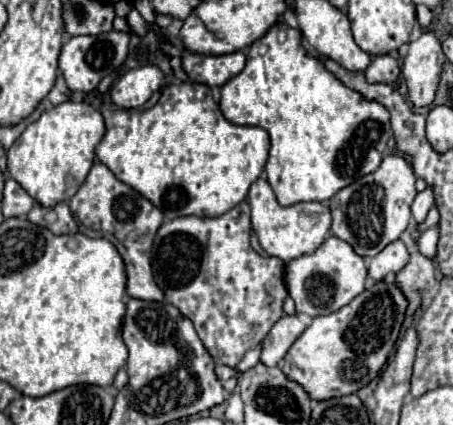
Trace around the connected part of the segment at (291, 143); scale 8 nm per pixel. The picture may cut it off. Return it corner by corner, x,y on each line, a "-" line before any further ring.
283,16
263,38
249,46
245,68
221,86
219,106
229,122
245,122
251,126
261,126
269,132
271,150
265,172
281,206
311,200
325,202
341,188
353,184
365,174
371,174
381,164
383,152
393,134
387,108
347,88
339,78
325,70
325,64
307,52
301,32
287,26

